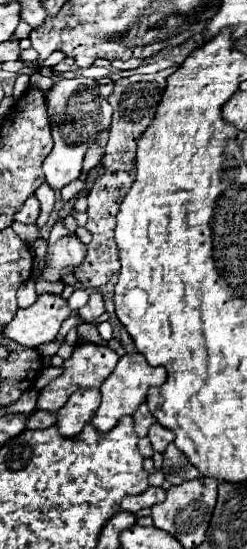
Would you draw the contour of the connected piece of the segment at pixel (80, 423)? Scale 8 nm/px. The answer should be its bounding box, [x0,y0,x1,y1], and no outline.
[57,388,101,436]

